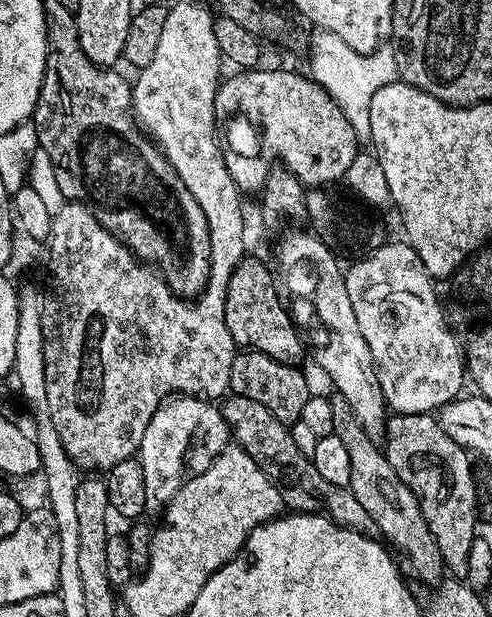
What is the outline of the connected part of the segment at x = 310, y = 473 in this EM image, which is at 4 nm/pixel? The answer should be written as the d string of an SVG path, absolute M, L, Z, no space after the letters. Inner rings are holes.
M232 394L222 402L224 419L228 425L235 445L242 446L255 462L270 476L274 476L280 495L284 497L284 505L289 511L298 514L322 514L351 530L368 532L373 529L370 512L354 500L352 491L347 486L335 486L325 480L314 468L311 457L296 443L289 427L266 408L266 404L258 404L258 400L250 400L241 394Z

